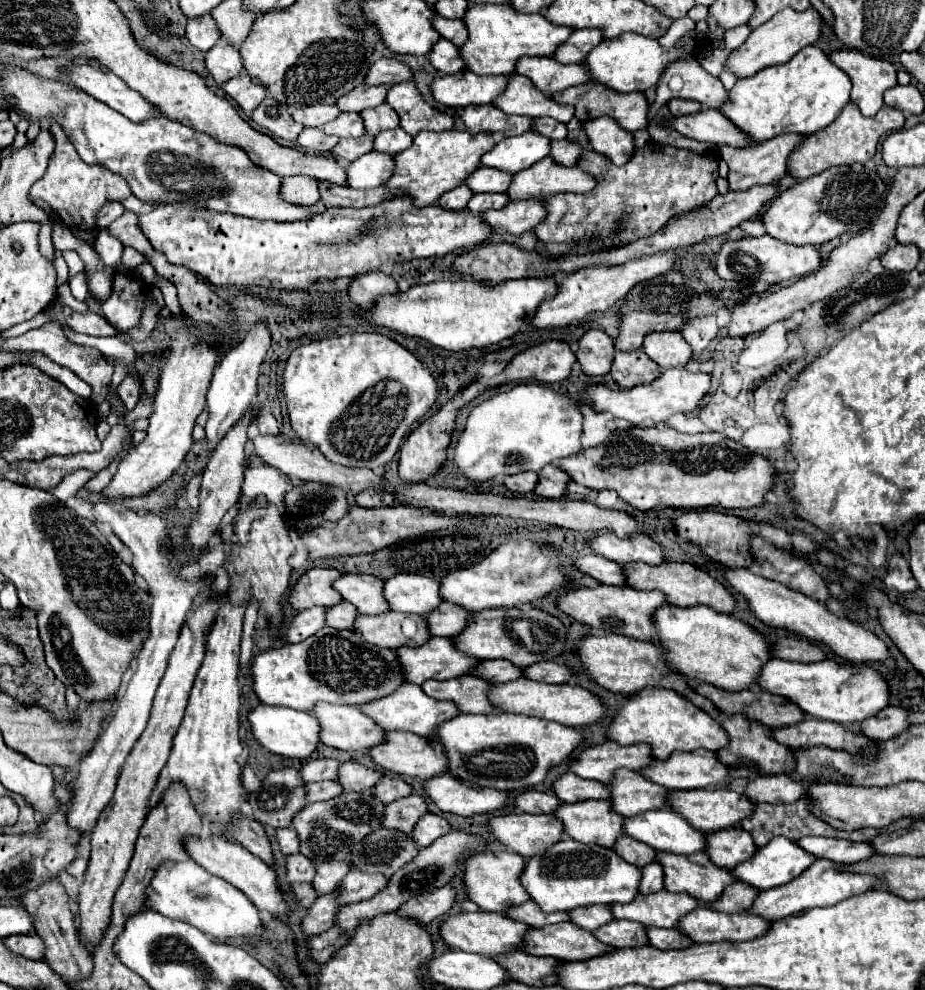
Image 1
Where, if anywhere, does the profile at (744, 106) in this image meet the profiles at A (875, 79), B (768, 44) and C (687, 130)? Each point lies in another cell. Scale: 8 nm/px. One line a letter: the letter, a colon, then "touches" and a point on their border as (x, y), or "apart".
A: touches (845, 73)
B: touches (778, 63)
C: touches (737, 127)

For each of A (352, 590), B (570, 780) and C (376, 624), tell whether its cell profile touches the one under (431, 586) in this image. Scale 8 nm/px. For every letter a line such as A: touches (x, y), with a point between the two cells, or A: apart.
A: touches (384, 597)
B: apart
C: touches (409, 614)

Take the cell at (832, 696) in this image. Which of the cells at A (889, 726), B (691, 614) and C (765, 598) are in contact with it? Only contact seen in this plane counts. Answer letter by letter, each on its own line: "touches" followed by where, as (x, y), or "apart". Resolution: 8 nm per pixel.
A: touches (873, 716)
B: touches (761, 672)
C: touches (864, 662)

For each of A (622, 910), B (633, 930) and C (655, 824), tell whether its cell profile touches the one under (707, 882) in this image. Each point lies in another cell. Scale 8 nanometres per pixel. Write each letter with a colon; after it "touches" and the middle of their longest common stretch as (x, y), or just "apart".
A: touches (684, 892)
B: apart
C: touches (681, 853)

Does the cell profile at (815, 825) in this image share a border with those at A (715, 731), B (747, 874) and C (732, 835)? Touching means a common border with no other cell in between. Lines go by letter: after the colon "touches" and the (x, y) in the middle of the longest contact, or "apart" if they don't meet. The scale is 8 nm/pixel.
A: apart
B: touches (776, 837)
C: touches (750, 835)

